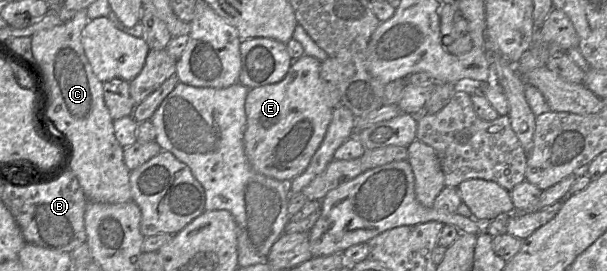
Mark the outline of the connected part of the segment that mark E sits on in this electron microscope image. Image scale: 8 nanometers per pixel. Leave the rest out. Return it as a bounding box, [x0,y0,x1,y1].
[243,54,333,184]

